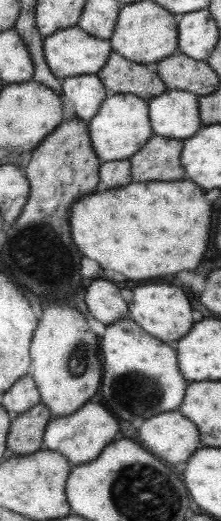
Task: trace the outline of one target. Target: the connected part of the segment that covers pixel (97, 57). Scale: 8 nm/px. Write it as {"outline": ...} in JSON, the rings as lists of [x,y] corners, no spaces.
{"outline":[[[77,25],[66,29],[58,29],[43,37],[43,56],[50,72],[57,78],[77,75],[94,75],[106,63],[112,51],[109,40],[92,37]]]}

